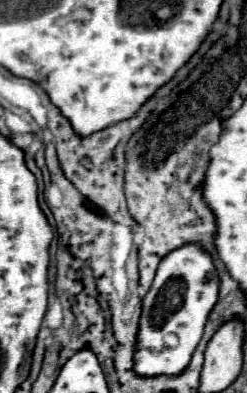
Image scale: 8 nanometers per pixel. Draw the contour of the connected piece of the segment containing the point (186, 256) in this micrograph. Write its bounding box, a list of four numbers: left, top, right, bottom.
[133,243,219,377]

